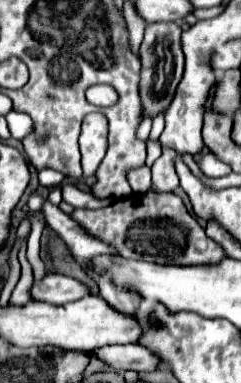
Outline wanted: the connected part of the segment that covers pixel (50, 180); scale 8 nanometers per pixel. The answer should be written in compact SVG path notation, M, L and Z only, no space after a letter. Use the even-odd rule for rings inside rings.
M41 170L39 172L39 182L41 182L41 186L47 186L47 188L55 188L55 186L59 186L61 182L65 180L65 176L61 174L61 172L57 172L57 170Z

